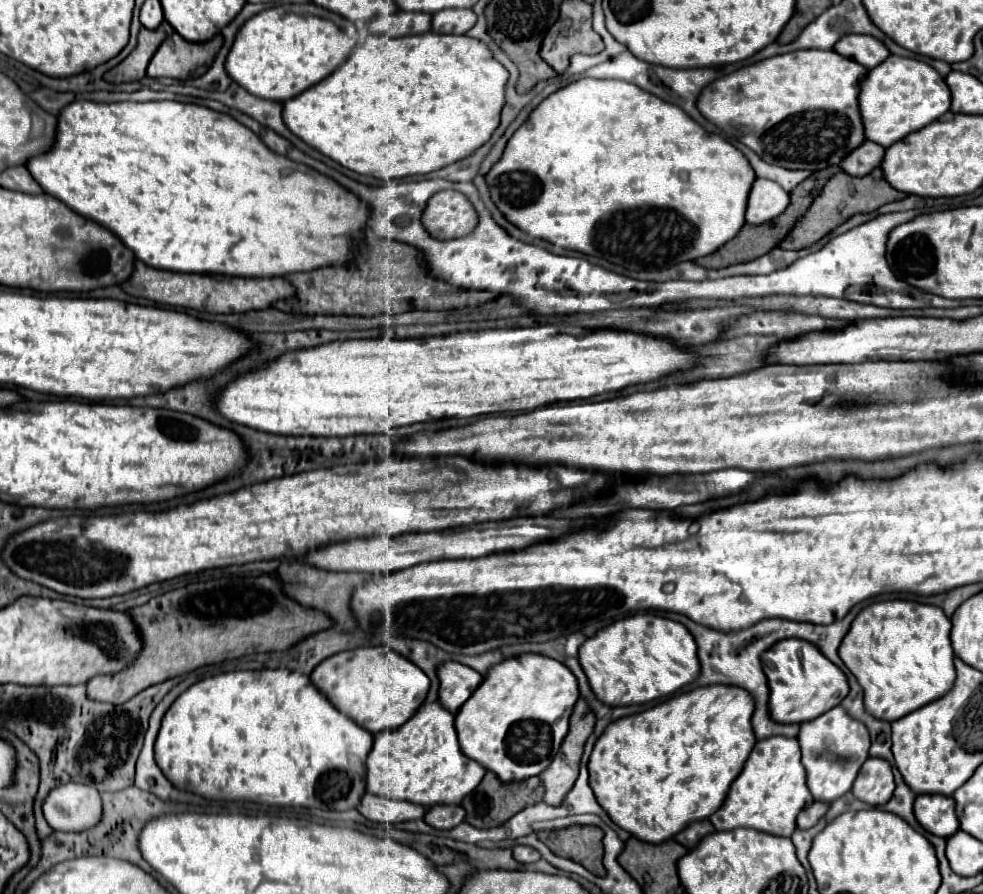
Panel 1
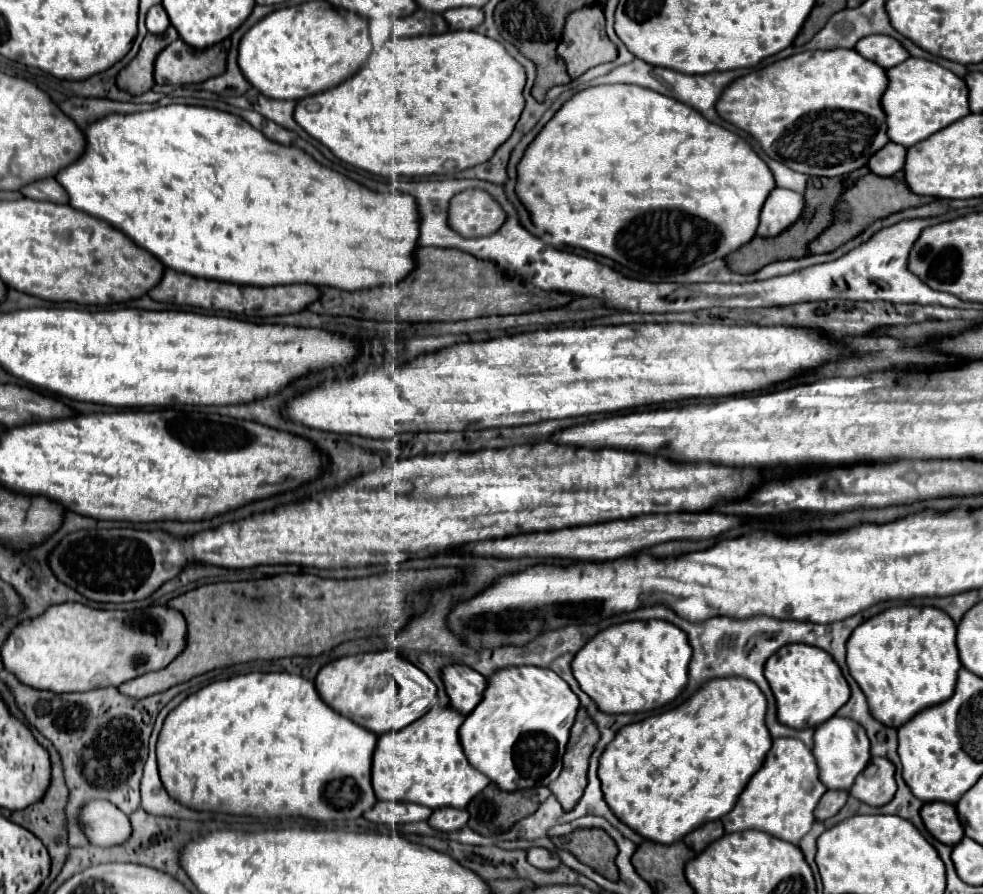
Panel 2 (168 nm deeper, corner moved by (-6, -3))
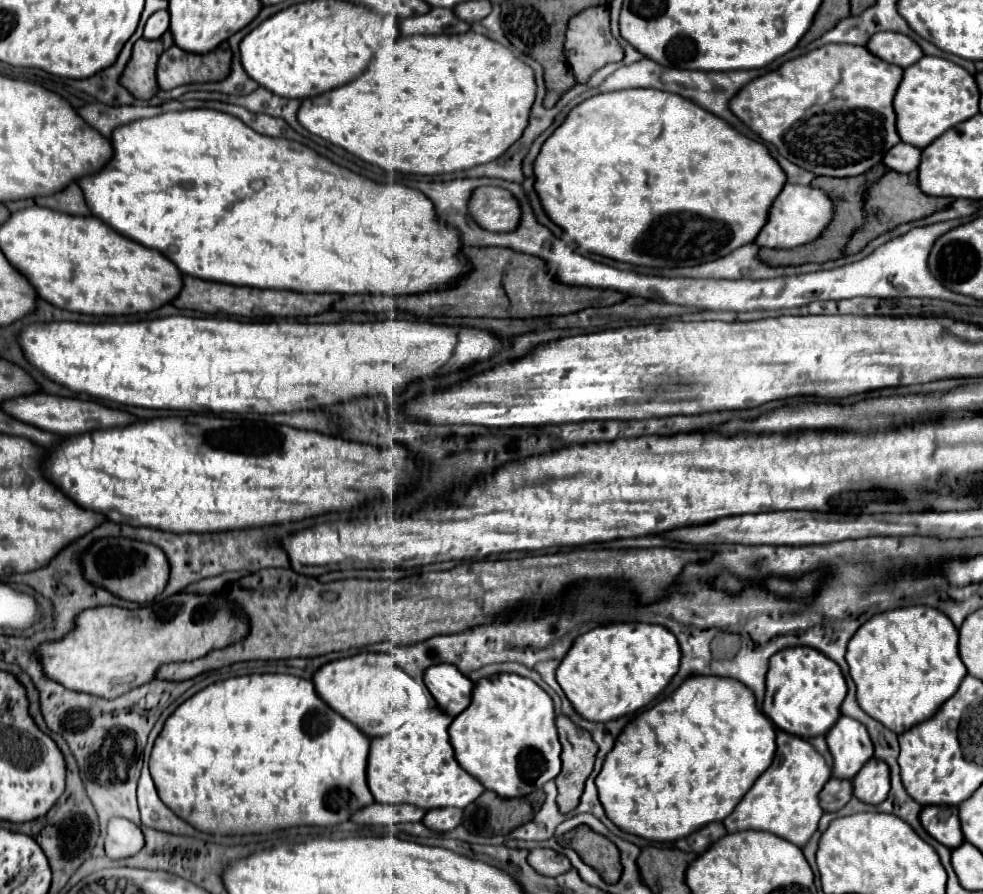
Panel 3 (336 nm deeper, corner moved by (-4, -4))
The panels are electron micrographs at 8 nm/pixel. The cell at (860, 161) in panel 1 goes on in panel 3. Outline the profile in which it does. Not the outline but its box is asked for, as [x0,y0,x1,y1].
[884,143,922,173]

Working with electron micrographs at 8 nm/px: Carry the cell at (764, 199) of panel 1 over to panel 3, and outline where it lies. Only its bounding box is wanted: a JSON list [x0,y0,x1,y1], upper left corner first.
[756,185,834,249]

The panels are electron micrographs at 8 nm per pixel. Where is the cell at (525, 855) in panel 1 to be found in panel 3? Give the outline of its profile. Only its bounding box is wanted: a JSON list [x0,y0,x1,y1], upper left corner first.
[528,849,572,877]

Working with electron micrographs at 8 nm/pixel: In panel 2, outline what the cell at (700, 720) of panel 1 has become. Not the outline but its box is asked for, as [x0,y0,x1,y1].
[598,676,772,844]

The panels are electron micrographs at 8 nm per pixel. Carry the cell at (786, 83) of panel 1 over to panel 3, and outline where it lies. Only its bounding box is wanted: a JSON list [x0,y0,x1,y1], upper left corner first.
[730,43,902,177]

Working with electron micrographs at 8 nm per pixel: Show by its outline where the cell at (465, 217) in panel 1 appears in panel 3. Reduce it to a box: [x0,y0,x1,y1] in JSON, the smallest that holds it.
[470,187,520,231]

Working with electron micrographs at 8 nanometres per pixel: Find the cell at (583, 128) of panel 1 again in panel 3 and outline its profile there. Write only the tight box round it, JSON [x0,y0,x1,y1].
[534,89,786,269]

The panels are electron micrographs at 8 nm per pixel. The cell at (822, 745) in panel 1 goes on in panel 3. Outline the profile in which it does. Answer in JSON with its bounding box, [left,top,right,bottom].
[826,715,874,779]

